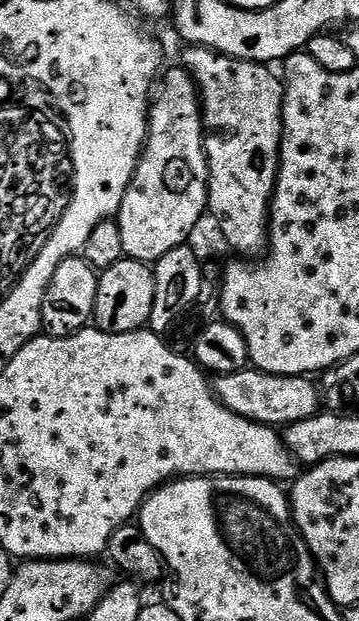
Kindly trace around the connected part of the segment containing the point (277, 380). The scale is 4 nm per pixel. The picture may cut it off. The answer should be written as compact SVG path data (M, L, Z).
M248 368L236 374L220 374L214 379L213 389L215 397L222 402L225 408L229 408L237 416L245 416L249 420L259 422L262 426L274 426L286 428L297 424L301 420L309 420L321 410L321 390L315 386L310 377L296 376L294 374L264 374L263 371Z

